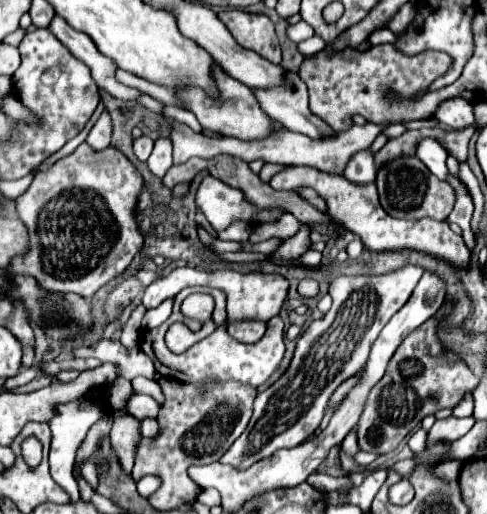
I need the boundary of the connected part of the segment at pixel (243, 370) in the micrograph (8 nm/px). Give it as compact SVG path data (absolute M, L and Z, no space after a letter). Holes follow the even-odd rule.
M202 286L200 290L196 290L196 288L186 288L186 290L182 290L182 292L176 294L176 298L174 298L172 316L170 316L162 326L152 328L152 330L146 332L146 334L150 336L150 340L152 340L152 352L154 352L154 356L158 358L160 364L164 364L166 368L170 368L170 372L172 372L172 376L174 376L176 380L182 380L182 382L200 382L200 380L204 380L204 378L208 378L208 376L214 376L214 378L218 378L218 380L234 378L234 380L244 382L244 384L250 384L250 386L254 386L254 388L262 386L262 384L272 376L272 372L278 368L278 364L280 364L280 360L282 360L282 356L284 356L284 322L282 322L282 318L280 318L280 316L274 316L274 318L268 320L268 330L266 330L264 338L262 338L258 344L242 344L242 342L234 340L234 338L228 334L226 324L224 324L226 317L226 294L224 294L222 290L208 288L208 286ZM194 292L206 292L206 294L210 294L210 296L214 298L216 306L214 306L212 320L216 322L216 330L214 330L210 336L206 336L204 340L196 342L196 346L192 346L192 348L186 350L184 354L172 354L172 352L166 348L166 344L164 344L164 332L168 330L170 324L174 324L174 322L184 322L190 330L200 330L200 328L202 328L200 322L192 322L190 318L182 316L182 312L180 312L182 300L184 300L186 296L190 296L190 294L194 294Z

